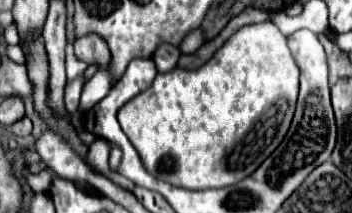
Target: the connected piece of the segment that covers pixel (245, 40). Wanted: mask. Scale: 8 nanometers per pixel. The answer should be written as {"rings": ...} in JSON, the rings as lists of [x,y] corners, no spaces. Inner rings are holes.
{"rings":[[[263,21],[263,23],[257,23],[257,25],[245,25],[241,27],[233,37],[229,37],[229,41],[205,63],[201,65],[199,69],[193,69],[193,71],[187,71],[187,69],[173,69],[169,73],[159,73],[153,81],[153,85],[139,93],[137,97],[133,97],[129,103],[125,103],[121,109],[119,109],[119,123],[121,123],[121,129],[125,131],[125,135],[129,137],[129,141],[133,143],[133,147],[137,149],[137,153],[141,155],[141,161],[145,165],[145,169],[169,183],[169,185],[175,185],[175,187],[183,187],[183,189],[217,189],[217,187],[229,187],[229,185],[235,185],[239,183],[241,179],[249,177],[277,147],[279,143],[283,141],[289,125],[291,125],[291,119],[293,119],[293,113],[295,113],[295,103],[297,103],[297,93],[299,93],[299,67],[287,47],[287,39],[285,35],[271,23],[271,21]]]}

